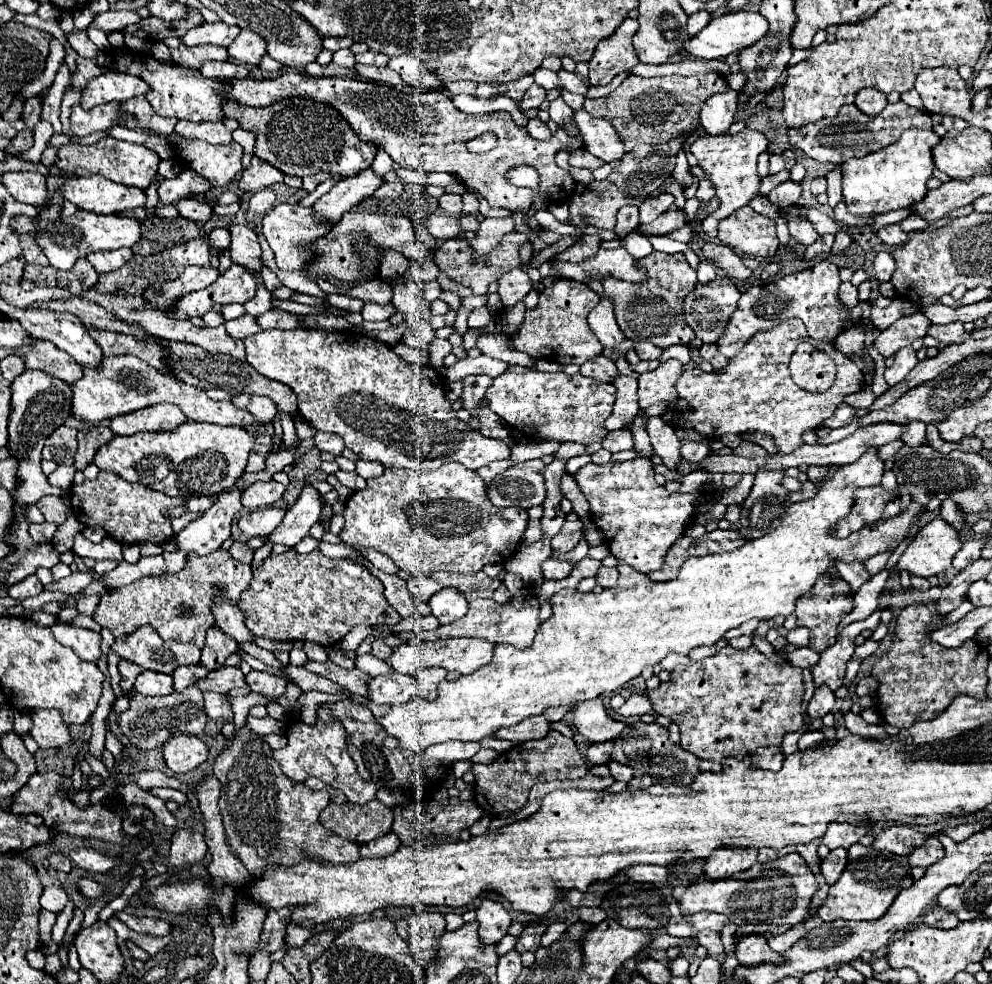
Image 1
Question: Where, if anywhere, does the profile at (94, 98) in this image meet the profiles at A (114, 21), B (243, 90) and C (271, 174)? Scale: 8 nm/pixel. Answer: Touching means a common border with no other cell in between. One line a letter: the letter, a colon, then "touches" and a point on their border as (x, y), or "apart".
A: apart
B: touches (134, 75)
C: apart

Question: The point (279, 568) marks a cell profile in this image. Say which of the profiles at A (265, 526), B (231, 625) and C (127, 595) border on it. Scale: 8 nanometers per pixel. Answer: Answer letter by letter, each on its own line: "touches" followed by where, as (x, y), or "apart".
A: apart
B: touches (244, 620)
C: touches (247, 587)

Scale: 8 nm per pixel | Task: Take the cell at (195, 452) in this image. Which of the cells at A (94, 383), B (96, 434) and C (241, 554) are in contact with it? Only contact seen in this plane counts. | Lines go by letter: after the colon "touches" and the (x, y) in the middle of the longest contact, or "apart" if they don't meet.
A: touches (218, 424)
B: touches (101, 446)
C: apart

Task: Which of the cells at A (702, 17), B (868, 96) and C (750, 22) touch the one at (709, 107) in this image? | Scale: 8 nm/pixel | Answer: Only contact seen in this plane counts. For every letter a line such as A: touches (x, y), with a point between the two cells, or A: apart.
A: apart
B: apart
C: apart

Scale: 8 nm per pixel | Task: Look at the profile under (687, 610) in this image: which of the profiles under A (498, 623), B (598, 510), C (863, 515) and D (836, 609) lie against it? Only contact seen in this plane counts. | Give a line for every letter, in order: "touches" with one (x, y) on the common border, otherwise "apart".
A: touches (526, 646)
B: touches (632, 566)
C: touches (849, 513)
D: touches (809, 589)

